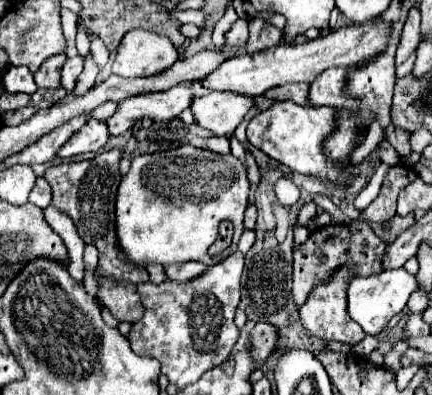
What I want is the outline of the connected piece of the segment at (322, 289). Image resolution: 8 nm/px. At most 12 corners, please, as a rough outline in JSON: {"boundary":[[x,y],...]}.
{"boundary":[[349,268],[319,284],[301,306],[301,324],[345,346],[365,338],[345,312]]}

